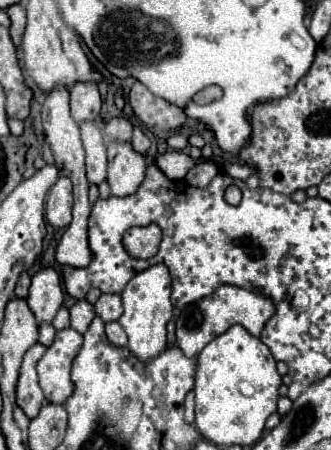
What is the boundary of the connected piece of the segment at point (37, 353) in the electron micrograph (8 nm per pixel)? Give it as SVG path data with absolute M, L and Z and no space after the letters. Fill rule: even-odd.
M36 343L30 347L24 355L20 373L18 373L18 383L16 383L16 403L18 407L26 413L28 419L34 419L40 411L40 405L44 401L42 389L38 385L38 375L36 375L36 363L44 355L46 347Z

